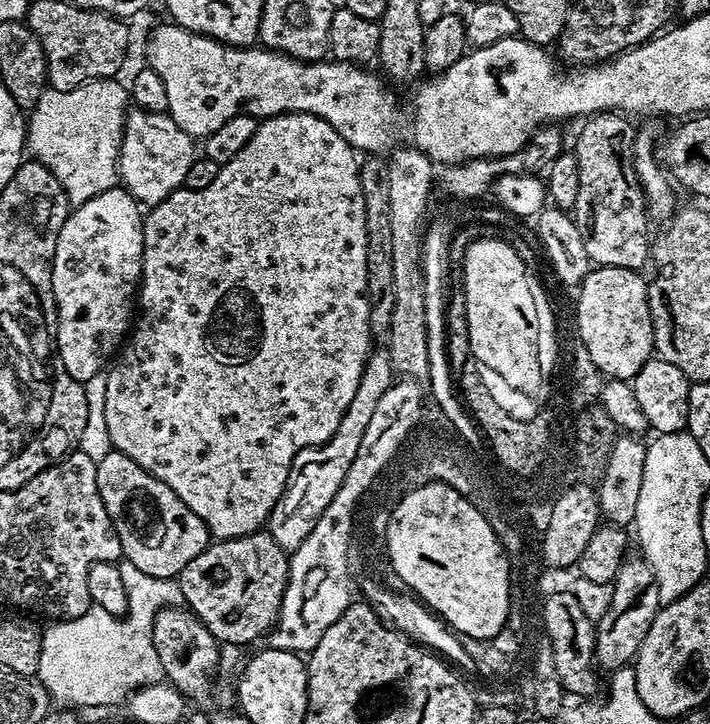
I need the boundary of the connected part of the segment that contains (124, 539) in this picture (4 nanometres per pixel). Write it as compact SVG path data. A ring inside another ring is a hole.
M115 450L106 454L106 458L96 461L96 469L98 470L98 494L102 494L102 506L106 506L106 514L110 514L110 522L120 539L120 551L123 559L129 560L134 566L138 566L138 570L142 570L142 574L150 574L154 578L171 580L179 577L180 572L186 570L186 565L194 562L194 558L198 558L198 554L203 553L200 544L210 543L210 533L202 522L202 518L198 518L198 514L194 514L194 510L190 510L190 506L178 506L178 516L180 516L178 522L184 520L184 528L178 526L178 534L170 534L166 544L162 546L162 550L146 550L136 536L132 536L132 532L130 532L136 528L128 528L130 524L134 524L134 520L122 520L122 518L132 514L132 512L122 512L122 506L142 504L142 506L148 506L152 510L158 508L158 503L150 492L134 490L134 488L140 488L142 484L144 486L148 484L148 480L146 480L147 471L142 470L142 466L138 466L138 462L126 458L126 454Z

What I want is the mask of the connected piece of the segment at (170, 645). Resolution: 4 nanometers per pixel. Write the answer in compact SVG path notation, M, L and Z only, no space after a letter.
M184 606L163 608L152 624L152 641L154 650L158 650L158 658L167 679L173 688L179 690L185 701L192 702L198 699L200 688L211 686L212 671L220 664L222 648L214 634L206 630L206 626L191 610Z

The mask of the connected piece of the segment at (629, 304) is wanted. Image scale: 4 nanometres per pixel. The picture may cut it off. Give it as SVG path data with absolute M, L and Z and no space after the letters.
M596 266L589 271L583 282L580 283L578 289L580 297L576 300L576 328L580 331L578 340L586 346L586 350L590 352L591 361L594 362L594 366L597 367L604 378L630 382L638 374L638 370L642 370L642 366L646 366L646 362L653 359L656 343L654 342L654 330L652 329L652 319L650 318L650 306L648 305L648 280L645 277L640 277L640 275L639 271L631 268L601 268Z

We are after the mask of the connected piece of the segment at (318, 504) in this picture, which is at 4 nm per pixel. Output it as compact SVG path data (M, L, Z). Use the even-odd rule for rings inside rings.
M373 351L364 364L362 376L358 382L358 390L350 401L346 414L342 414L342 422L338 422L338 430L324 444L316 448L302 450L292 459L290 474L286 486L282 490L282 498L274 506L274 510L268 515L266 530L282 546L286 553L294 553L302 542L314 530L314 524L318 518L322 518L322 510L330 506L334 494L338 494L338 486L342 486L342 478L346 478L346 470L350 470L350 462L358 454L358 446L362 446L362 434L366 434L366 425L370 423L370 417L378 406L382 394L390 390L394 382L394 369L392 359L387 351Z

